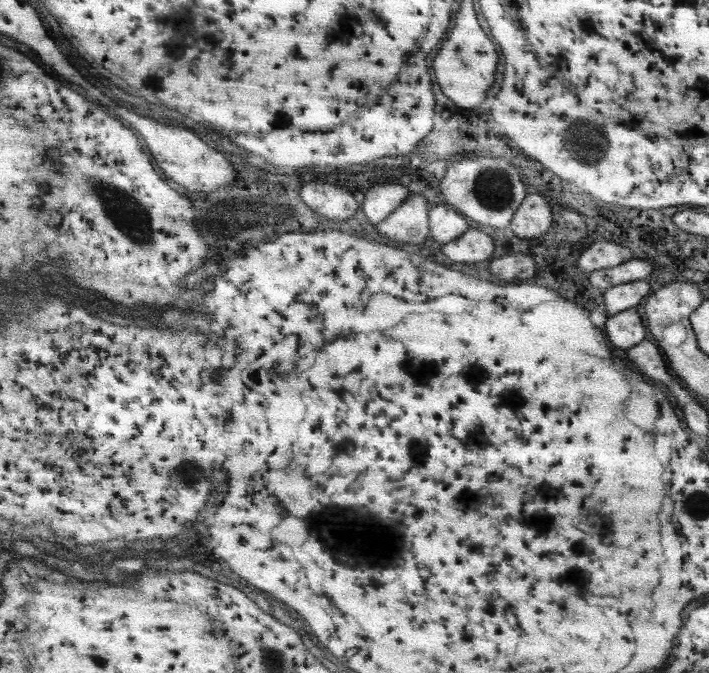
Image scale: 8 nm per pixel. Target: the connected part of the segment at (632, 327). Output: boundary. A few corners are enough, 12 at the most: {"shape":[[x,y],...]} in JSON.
{"shape":[[635,308],[607,316],[609,342],[627,350],[645,339]]}

